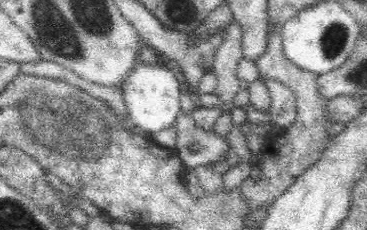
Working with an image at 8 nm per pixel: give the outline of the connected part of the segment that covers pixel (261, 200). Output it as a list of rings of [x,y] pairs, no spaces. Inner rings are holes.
[[[276,25],[268,26],[266,50],[255,60],[255,63],[263,80],[269,78],[280,81],[295,95],[296,122],[283,129],[277,139],[272,136],[265,137],[265,142],[259,151],[261,154],[258,160],[261,170],[259,178],[250,180],[246,177],[239,186],[239,193],[247,204],[247,212],[256,210],[260,206],[266,206],[269,209],[276,202],[276,198],[280,198],[294,184],[298,176],[302,176],[306,168],[310,168],[316,160],[320,160],[324,148],[328,148],[334,138],[328,134],[330,126],[335,122],[326,115],[329,100],[322,98],[318,91],[317,78],[319,76],[316,73],[302,70],[290,62],[282,50],[282,29]]]

